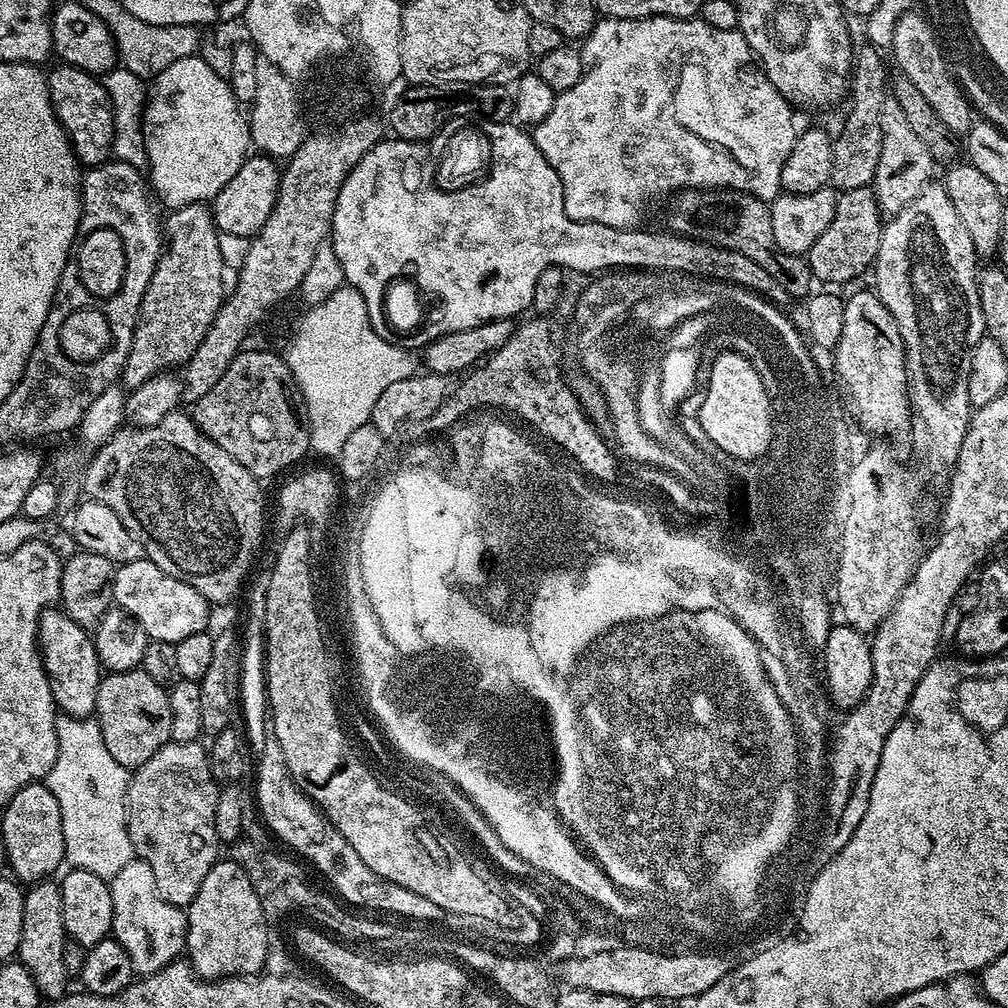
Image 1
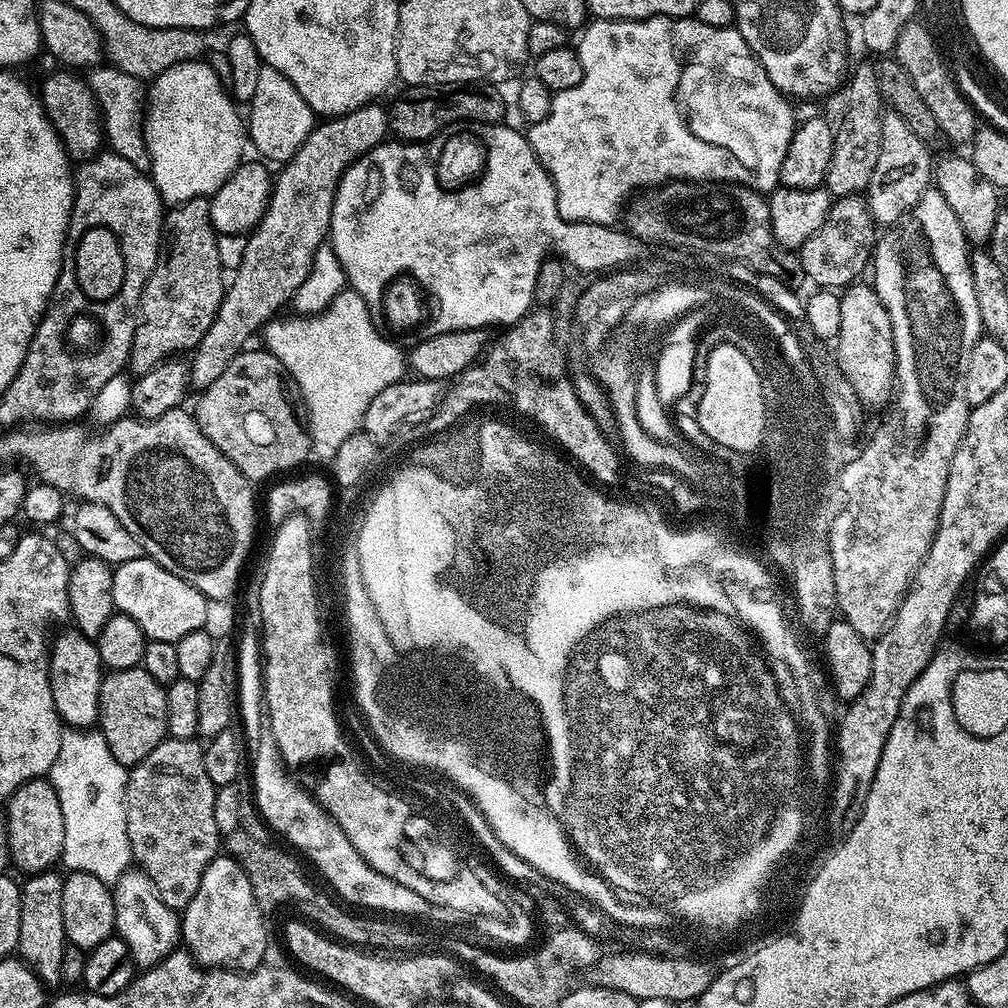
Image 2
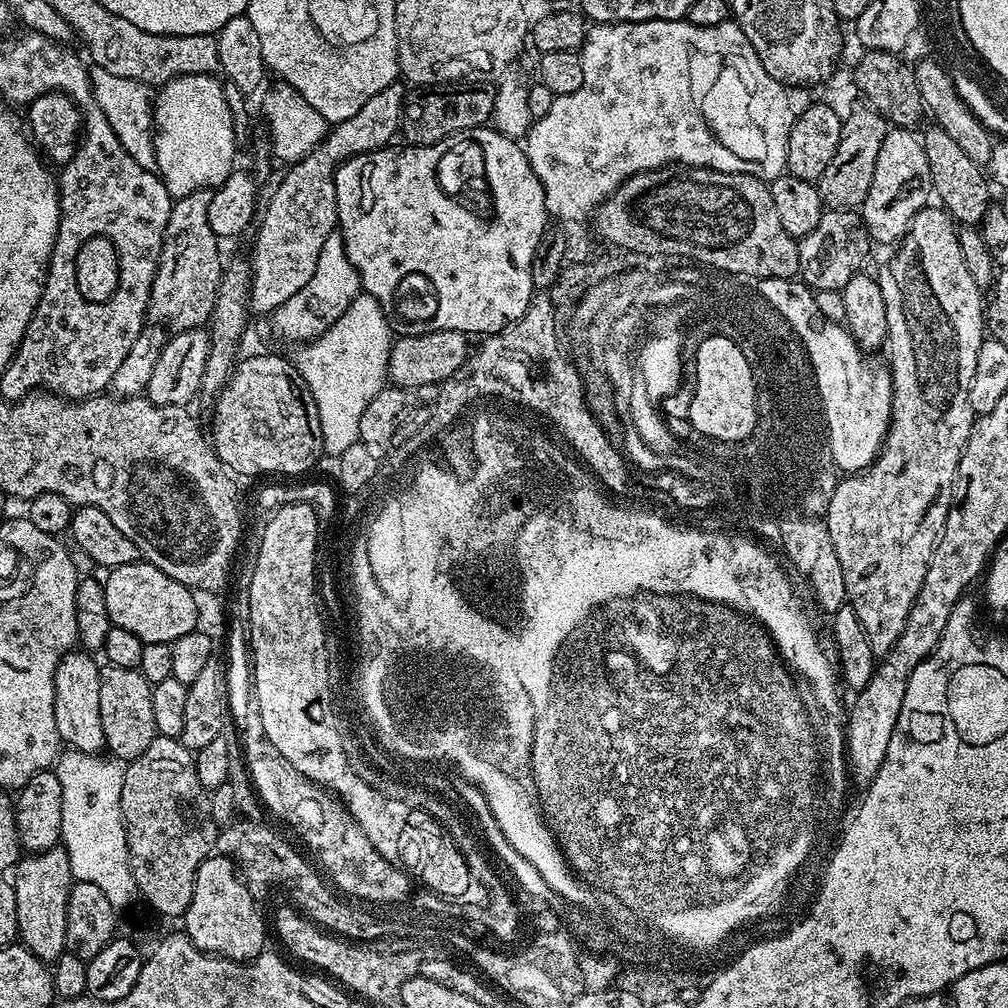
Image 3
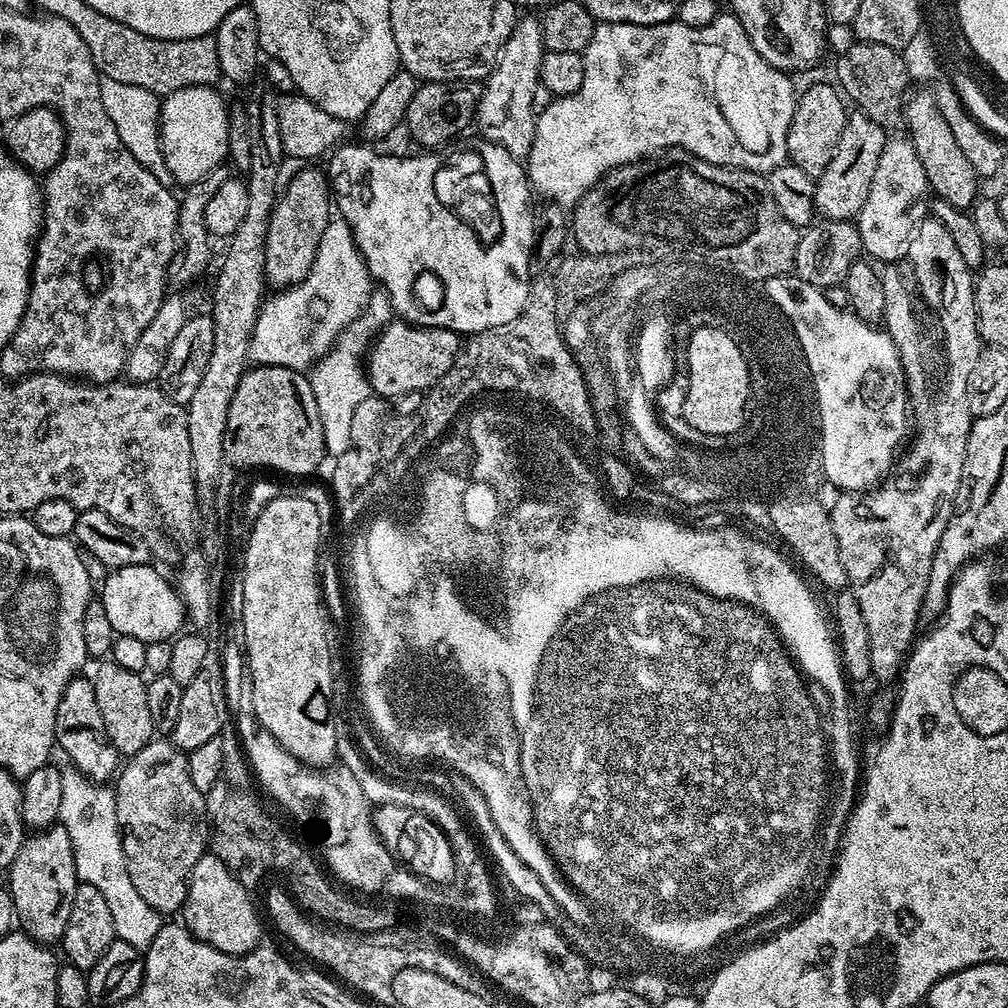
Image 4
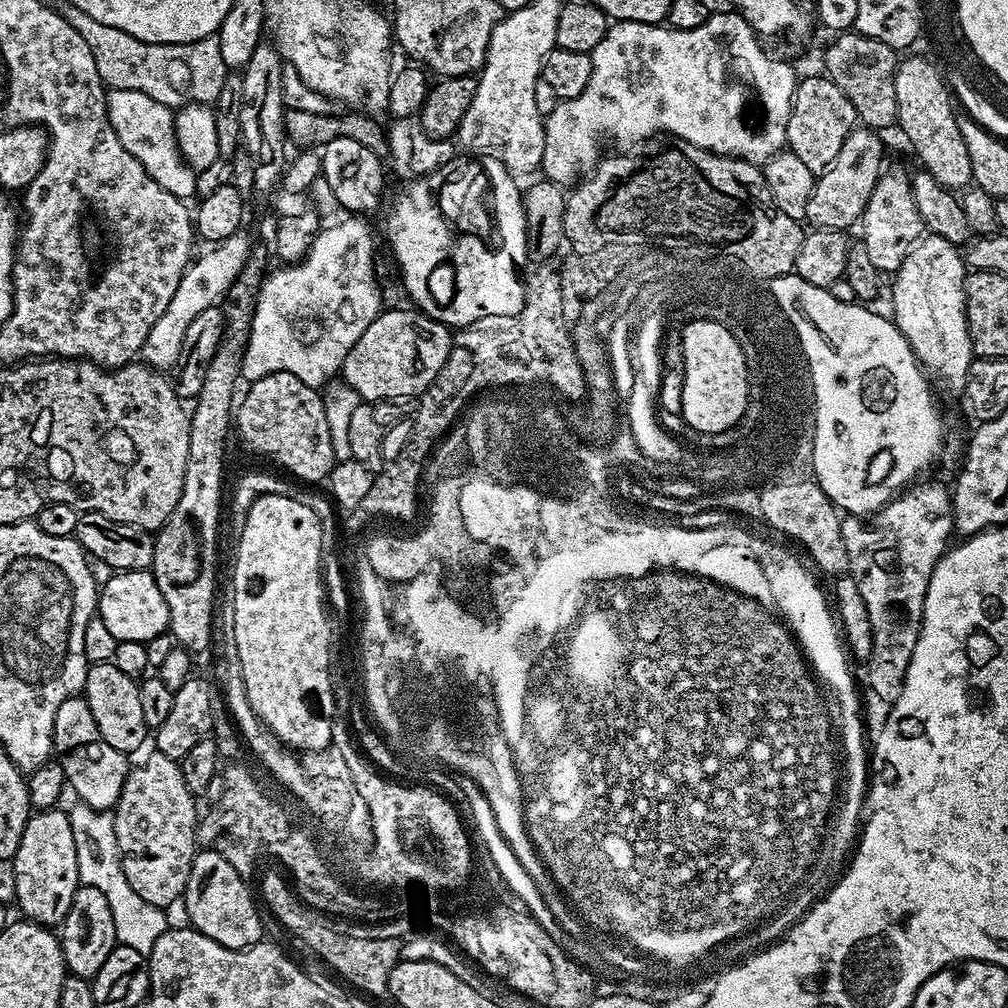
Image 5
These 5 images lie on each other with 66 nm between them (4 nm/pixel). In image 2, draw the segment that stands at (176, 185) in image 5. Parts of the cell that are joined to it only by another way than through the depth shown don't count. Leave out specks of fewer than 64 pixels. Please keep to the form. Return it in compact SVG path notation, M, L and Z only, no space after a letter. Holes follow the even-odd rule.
M109 64L93 67L88 75L86 83L100 106L104 134L109 149L133 163L138 170L149 173L151 160L149 150L146 148L143 129L147 105L145 83Z

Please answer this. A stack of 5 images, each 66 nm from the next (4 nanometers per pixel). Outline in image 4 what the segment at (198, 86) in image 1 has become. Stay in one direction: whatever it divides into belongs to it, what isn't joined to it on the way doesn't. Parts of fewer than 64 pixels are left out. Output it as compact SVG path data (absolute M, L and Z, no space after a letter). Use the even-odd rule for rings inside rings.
M211 85L183 87L161 101L160 142L165 163L177 185L180 183L180 186L187 186L200 181L225 163L230 126L226 106L216 90Z

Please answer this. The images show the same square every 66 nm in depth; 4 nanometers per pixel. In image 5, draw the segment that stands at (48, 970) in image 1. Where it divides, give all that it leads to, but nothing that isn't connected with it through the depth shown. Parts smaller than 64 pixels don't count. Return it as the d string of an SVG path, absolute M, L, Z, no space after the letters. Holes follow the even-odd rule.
M59 807L33 811L26 822L26 830L22 830L22 842L10 861L16 886L15 903L20 904L21 910L24 911L21 913L32 923L43 924L50 929L63 924L66 914L70 914L70 902L74 902L74 894L81 886L74 830L70 826L68 812L60 811Z

